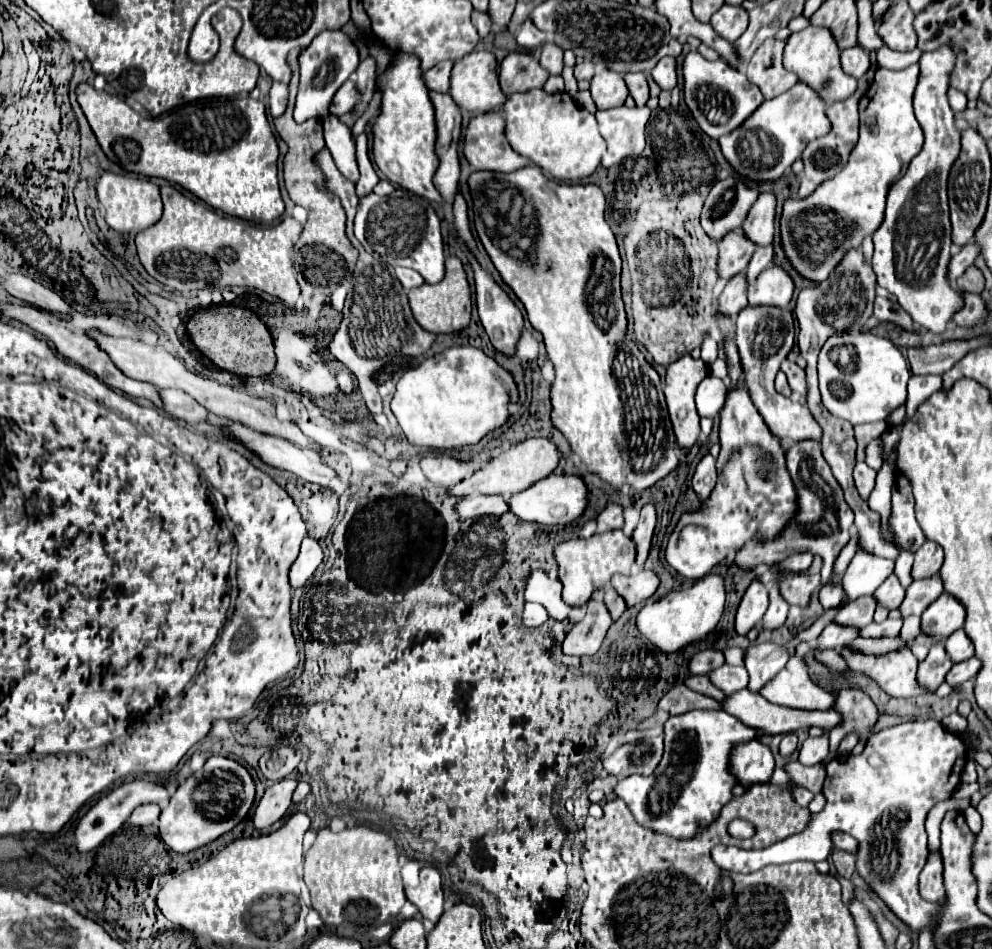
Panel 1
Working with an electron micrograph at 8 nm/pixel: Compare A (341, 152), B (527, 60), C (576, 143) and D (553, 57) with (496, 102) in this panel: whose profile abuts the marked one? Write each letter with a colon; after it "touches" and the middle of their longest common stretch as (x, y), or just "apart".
A: apart
B: touches (499, 83)
C: touches (504, 104)
D: apart

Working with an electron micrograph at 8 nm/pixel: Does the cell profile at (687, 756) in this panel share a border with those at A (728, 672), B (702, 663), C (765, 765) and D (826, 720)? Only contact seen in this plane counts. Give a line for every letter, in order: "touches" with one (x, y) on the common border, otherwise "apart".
A: apart
B: apart
C: touches (729, 758)
D: touches (740, 720)

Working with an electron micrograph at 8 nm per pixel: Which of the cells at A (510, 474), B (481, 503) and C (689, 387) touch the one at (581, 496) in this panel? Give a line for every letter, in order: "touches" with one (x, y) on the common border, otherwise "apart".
A: touches (534, 484)
B: touches (509, 505)
C: apart

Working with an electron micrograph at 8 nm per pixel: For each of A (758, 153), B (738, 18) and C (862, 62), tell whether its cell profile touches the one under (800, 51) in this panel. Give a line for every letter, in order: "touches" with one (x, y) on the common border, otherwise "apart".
A: touches (815, 90)
B: apart
C: touches (843, 69)

